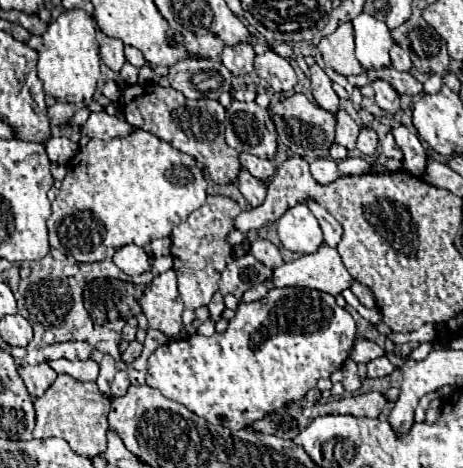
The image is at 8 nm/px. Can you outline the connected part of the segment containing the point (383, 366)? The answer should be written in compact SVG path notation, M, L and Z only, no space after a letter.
M381 356L367 364L367 378L383 378L383 376L391 374L393 370L395 370L395 366L385 356Z

